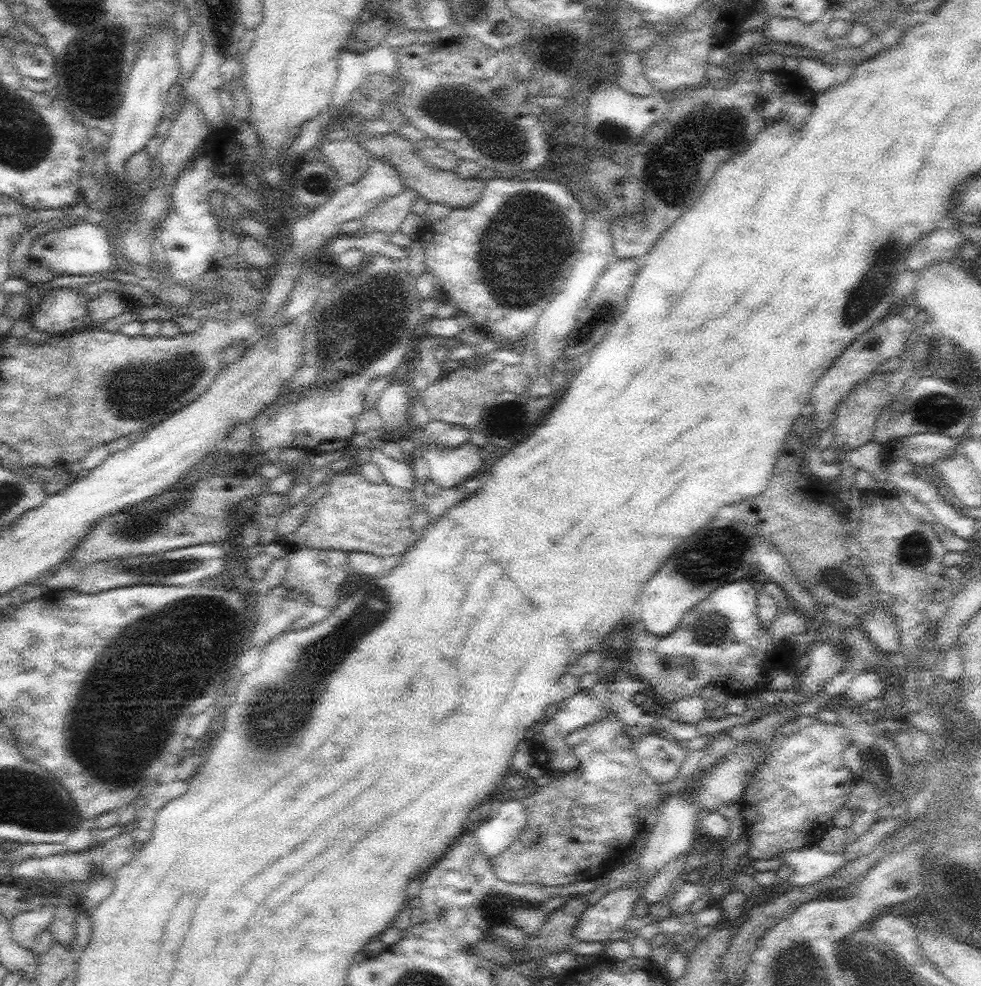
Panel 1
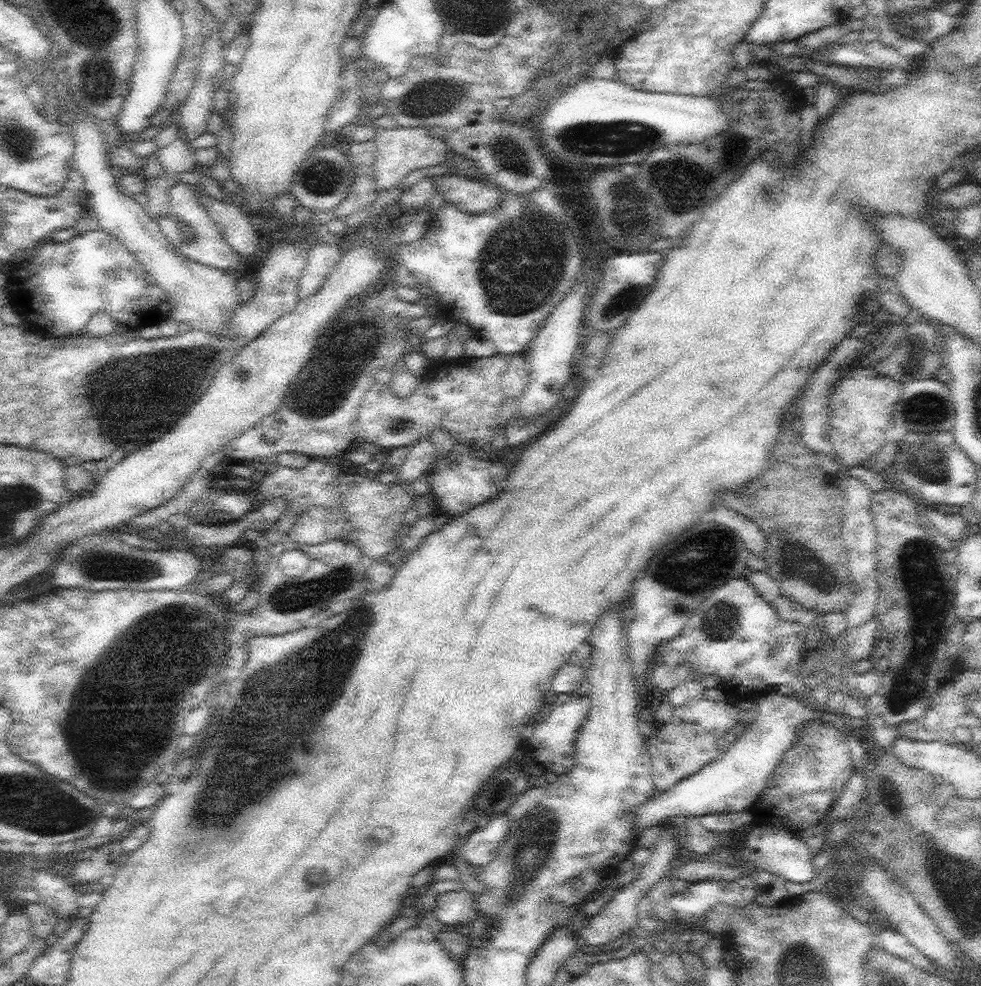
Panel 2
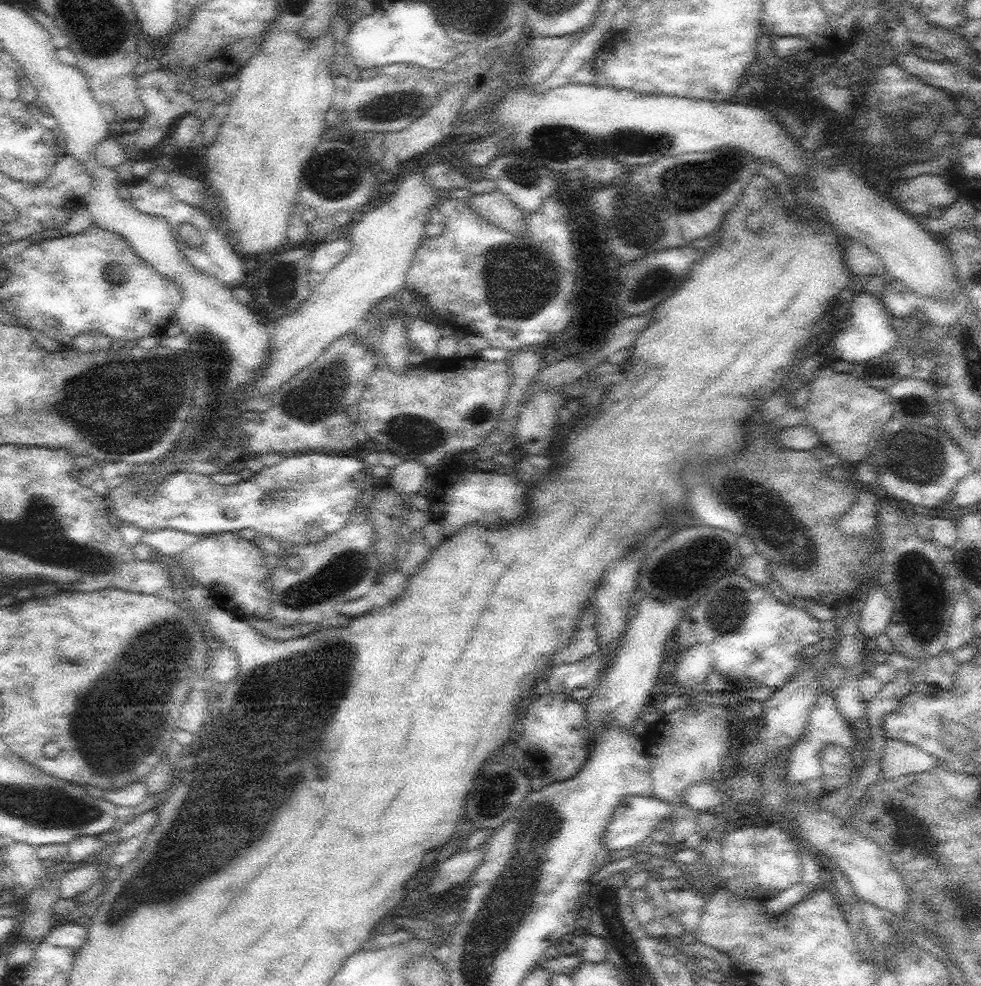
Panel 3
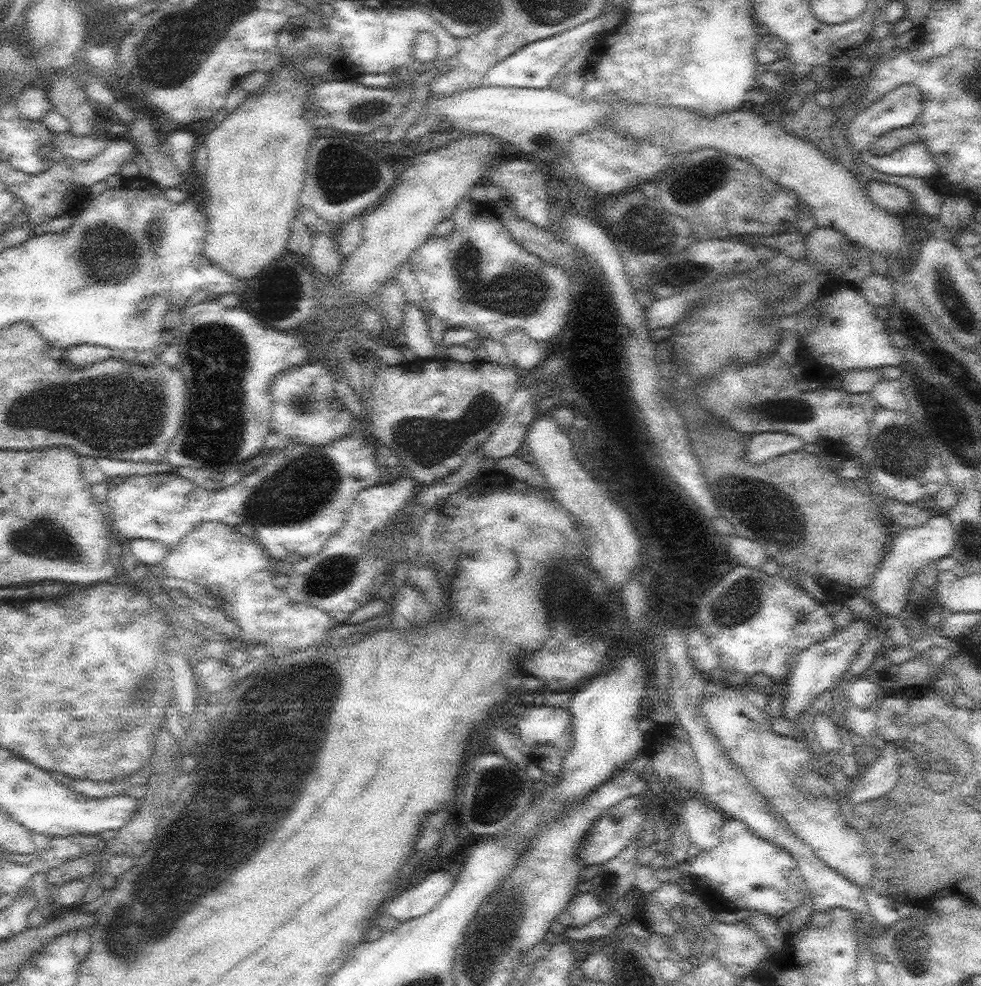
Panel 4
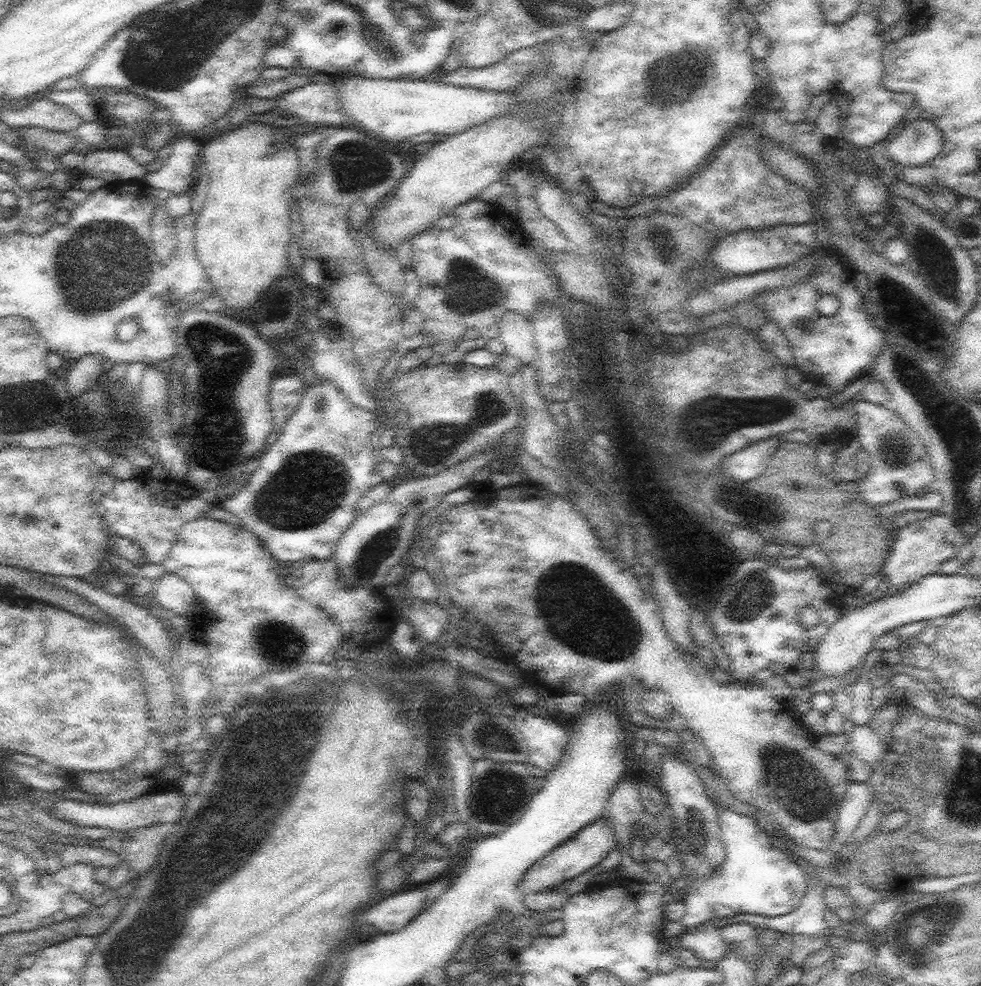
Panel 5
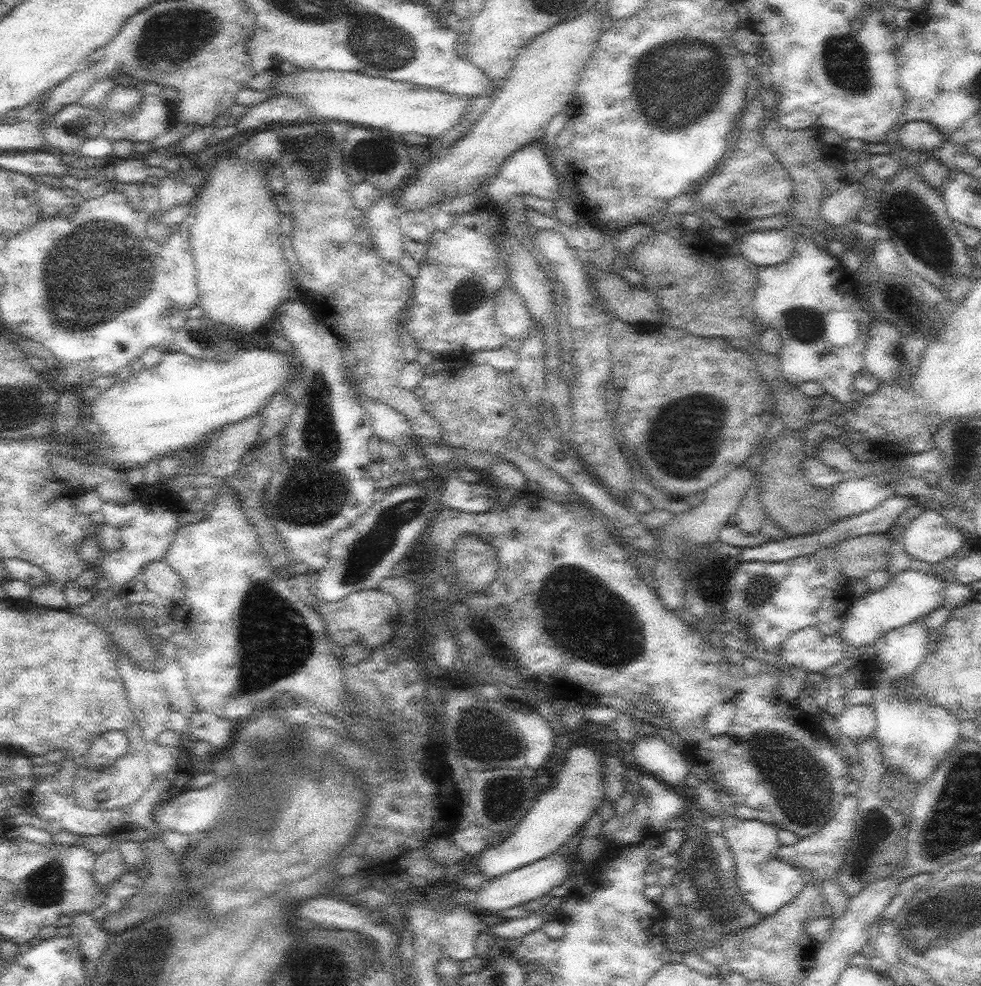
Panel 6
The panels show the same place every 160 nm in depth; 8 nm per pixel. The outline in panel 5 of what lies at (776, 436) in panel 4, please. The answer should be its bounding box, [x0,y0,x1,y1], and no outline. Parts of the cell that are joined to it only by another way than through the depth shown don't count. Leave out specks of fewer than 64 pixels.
[724,437,781,482]

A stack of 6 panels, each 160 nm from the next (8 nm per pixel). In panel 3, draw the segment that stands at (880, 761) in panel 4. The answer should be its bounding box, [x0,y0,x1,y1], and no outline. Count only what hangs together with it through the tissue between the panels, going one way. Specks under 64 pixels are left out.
[881,739,941,780]

